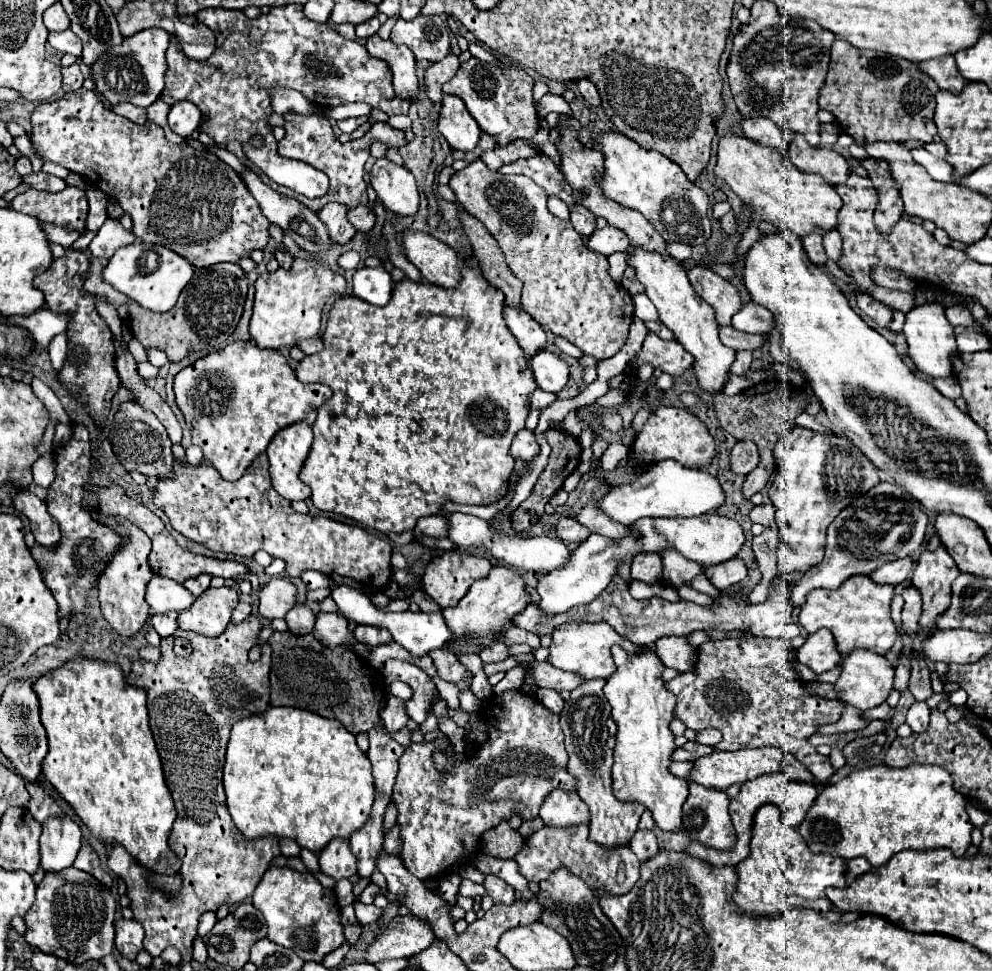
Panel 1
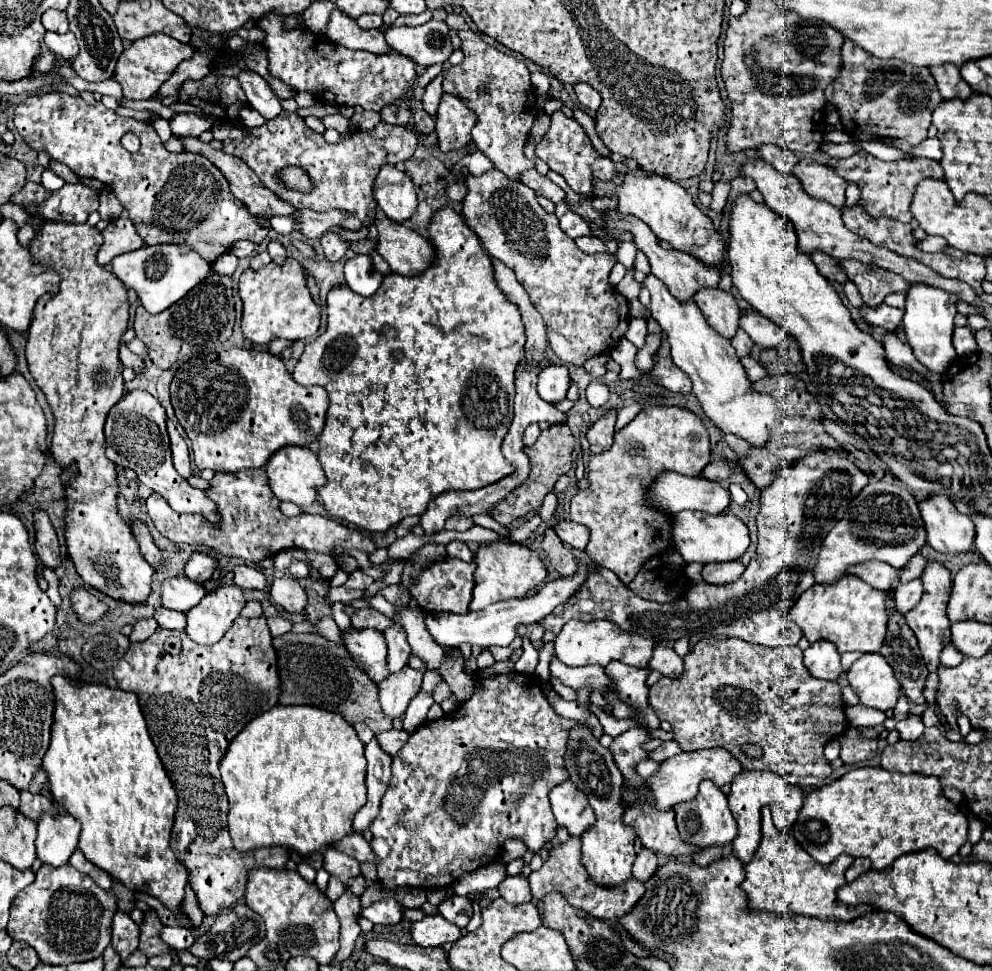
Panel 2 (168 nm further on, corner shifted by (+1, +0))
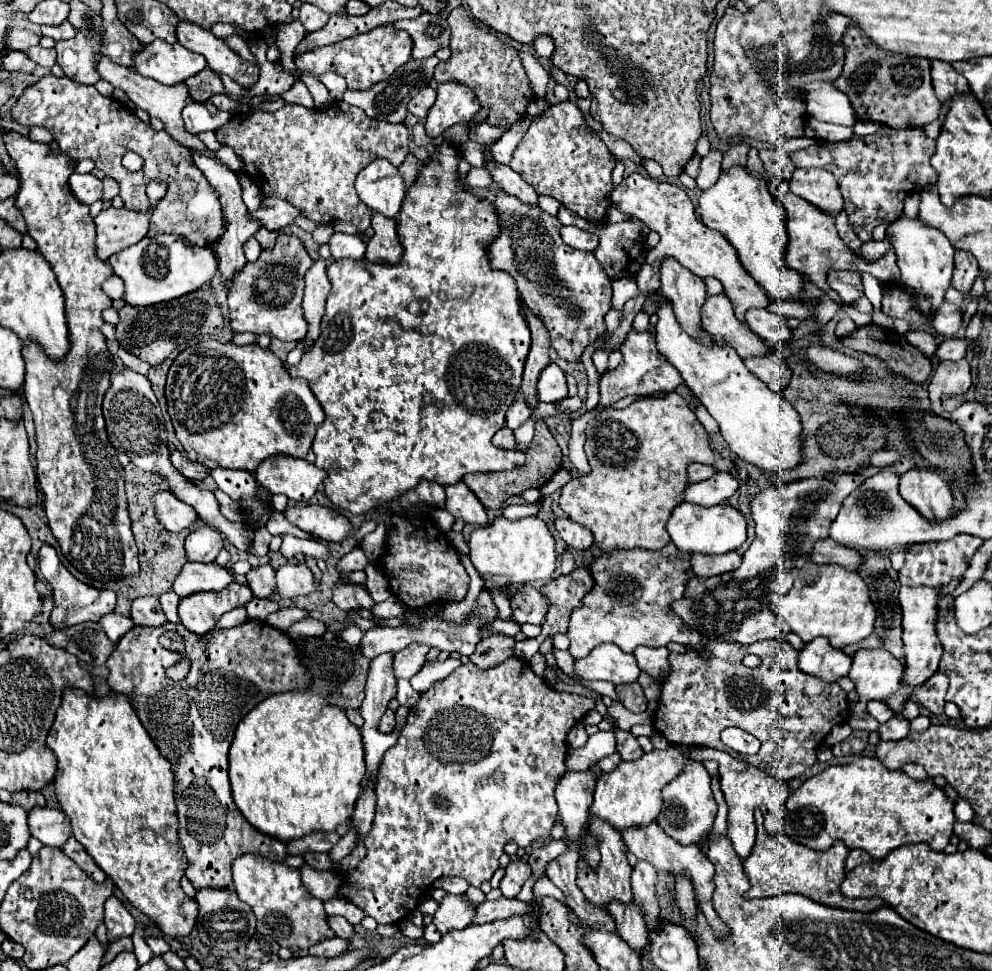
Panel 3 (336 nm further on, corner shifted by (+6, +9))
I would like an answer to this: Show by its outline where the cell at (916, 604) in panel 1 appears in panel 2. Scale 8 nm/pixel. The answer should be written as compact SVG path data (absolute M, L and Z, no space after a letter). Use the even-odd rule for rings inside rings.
M919 577L917 579L911 579L907 583L899 583L895 587L895 593L893 595L895 595L897 609L901 613L907 613L907 611L911 611L919 603L919 599L923 595L923 583L921 583Z

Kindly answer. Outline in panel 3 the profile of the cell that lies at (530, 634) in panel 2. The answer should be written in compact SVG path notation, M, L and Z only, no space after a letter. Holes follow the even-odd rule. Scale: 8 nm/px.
M522 586L512 598L512 614L518 624L542 624L548 612L548 602L534 586Z

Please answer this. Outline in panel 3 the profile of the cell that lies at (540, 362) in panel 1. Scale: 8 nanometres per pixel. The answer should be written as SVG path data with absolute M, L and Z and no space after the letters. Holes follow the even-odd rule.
M548 364L538 378L538 400L540 402L558 402L568 396L566 376L556 364Z

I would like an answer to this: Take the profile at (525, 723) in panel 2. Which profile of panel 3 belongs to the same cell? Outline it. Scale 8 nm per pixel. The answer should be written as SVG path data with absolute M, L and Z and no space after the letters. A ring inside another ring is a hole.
M510 656L502 664L498 664L494 668L488 668L488 670L480 670L472 662L462 664L448 678L444 678L442 682L436 682L428 692L424 692L420 702L410 708L408 722L406 722L404 730L400 732L398 742L392 748L388 748L388 752L382 758L380 772L378 772L378 782L376 782L376 788L374 788L376 798L378 798L376 800L376 816L374 816L372 830L368 832L368 836L364 840L364 844L368 848L366 858L358 864L358 868L354 872L350 872L346 876L332 874L332 872L320 872L320 870L314 870L308 864L304 864L300 868L302 882L320 900L328 900L332 896L342 896L342 898L348 898L350 902L354 902L356 906L360 906L366 912L366 916L372 916L378 924L394 924L394 922L402 920L404 916L408 916L416 908L416 900L422 896L422 892L436 878L462 876L472 886L480 886L482 882L490 880L492 874L499 868L500 854L504 854L504 844L506 842L516 842L520 848L528 848L536 840L540 840L540 838L546 840L550 836L550 830L552 830L552 826L556 822L556 816L558 816L558 806L556 806L556 800L554 800L554 786L556 786L556 780L560 780L560 776L564 776L564 772L566 772L566 764L564 764L566 762L566 750L568 750L566 748L566 734L592 708L594 708L592 698L586 698L586 696L580 696L580 694L558 692L558 690L550 688L542 678L538 678L530 670L530 666L524 660L520 660L516 656Z

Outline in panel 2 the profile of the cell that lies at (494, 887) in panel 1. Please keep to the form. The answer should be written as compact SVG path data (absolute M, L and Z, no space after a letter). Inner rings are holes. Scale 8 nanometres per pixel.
M517 875L517 877L507 877L499 887L501 897L507 903L529 903L531 901L531 889L527 883L525 875Z

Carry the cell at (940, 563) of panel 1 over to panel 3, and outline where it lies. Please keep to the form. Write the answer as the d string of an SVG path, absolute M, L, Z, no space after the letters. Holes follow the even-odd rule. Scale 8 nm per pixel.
M902 586L900 588L900 606L902 606L902 630L904 630L904 654L906 654L906 672L904 684L916 686L926 682L936 670L942 656L942 644L936 634L936 620L938 620L938 598L940 590L932 586Z

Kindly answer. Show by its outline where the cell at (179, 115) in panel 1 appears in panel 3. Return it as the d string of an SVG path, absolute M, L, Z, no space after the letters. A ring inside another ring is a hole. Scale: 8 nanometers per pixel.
M192 100L184 106L182 118L184 118L184 126L188 128L188 132L200 134L206 130L220 128L224 122L228 122L232 118L232 114L230 112L218 112L218 116L212 116L202 102Z

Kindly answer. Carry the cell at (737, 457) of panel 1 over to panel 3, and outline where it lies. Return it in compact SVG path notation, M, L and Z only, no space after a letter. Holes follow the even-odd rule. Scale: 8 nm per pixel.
M692 462L688 466L688 480L690 482L698 482L698 480L704 480L704 478L710 478L712 474L714 474L712 466L706 466L706 464L700 464L700 462Z

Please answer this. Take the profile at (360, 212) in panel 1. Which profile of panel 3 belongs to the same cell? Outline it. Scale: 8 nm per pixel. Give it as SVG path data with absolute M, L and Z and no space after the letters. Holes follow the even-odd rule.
M262 198L262 208L258 212L252 212L252 216L256 216L258 220L264 220L264 226L268 230L280 230L284 226L292 226L294 220L304 214L288 200Z

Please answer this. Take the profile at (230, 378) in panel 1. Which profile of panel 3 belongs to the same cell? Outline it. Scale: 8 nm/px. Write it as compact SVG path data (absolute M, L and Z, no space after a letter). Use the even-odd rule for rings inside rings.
M208 340L186 348L170 366L166 400L168 414L186 456L192 462L204 464L206 468L254 472L258 464L272 454L292 454L296 458L306 458L316 428L324 420L322 406L316 400L314 392L308 388L308 382L304 378L292 378L276 354L260 348L258 344L236 346L232 342L222 344Z

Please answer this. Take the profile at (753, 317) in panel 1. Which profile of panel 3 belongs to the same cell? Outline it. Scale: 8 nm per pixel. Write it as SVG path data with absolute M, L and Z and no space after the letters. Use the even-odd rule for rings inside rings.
M750 308L746 312L746 322L752 328L752 332L756 332L762 340L768 340L776 346L784 344L792 336L787 320L764 308Z

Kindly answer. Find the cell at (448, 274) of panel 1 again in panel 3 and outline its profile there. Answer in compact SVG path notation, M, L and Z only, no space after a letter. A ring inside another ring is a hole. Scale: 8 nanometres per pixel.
M378 212L372 214L374 236L368 242L366 260L376 262L376 264L396 264L396 260L402 258L404 248L398 240L396 226L398 224L396 224L394 218L386 218Z

